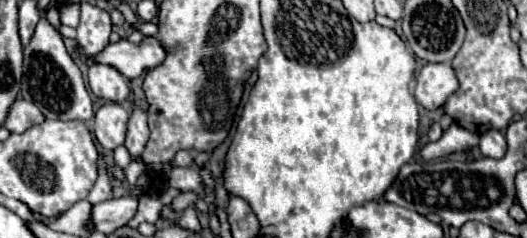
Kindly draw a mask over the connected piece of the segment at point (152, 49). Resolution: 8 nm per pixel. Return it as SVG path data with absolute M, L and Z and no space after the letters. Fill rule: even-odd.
M147 37L145 41L141 41L137 45L127 39L119 39L117 43L109 43L97 55L87 55L77 45L77 53L89 57L93 63L103 63L103 65L115 67L127 79L139 77L143 71L153 69L155 65L163 63L163 59L165 59L165 49L161 47L161 43L155 37L153 39Z

